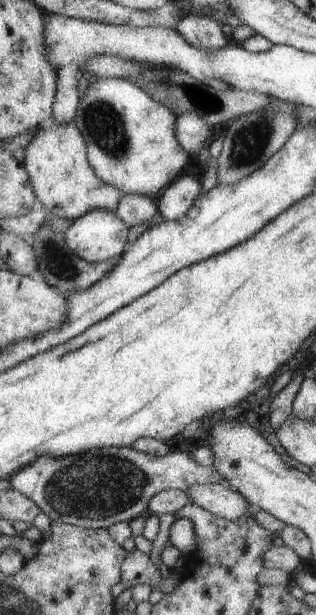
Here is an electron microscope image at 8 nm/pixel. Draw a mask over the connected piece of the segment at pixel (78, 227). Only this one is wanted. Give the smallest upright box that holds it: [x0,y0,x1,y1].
[64,209,129,263]

